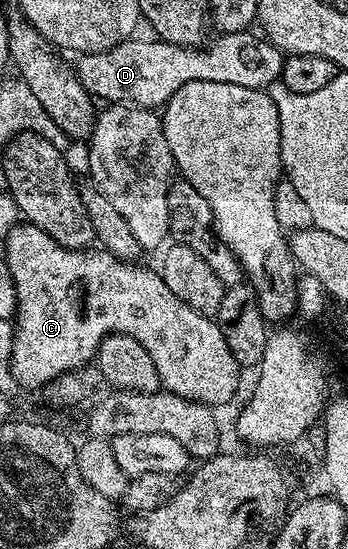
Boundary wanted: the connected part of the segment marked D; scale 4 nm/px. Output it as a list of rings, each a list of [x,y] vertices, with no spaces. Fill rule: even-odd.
[[[249,30],[226,32],[218,35],[213,45],[196,48],[184,48],[156,38],[130,38],[106,52],[82,55],[75,64],[75,71],[90,97],[109,104],[131,104],[150,110],[160,109],[179,86],[196,80],[231,82],[235,86],[265,90],[280,81],[283,54],[268,40],[251,33]]]

